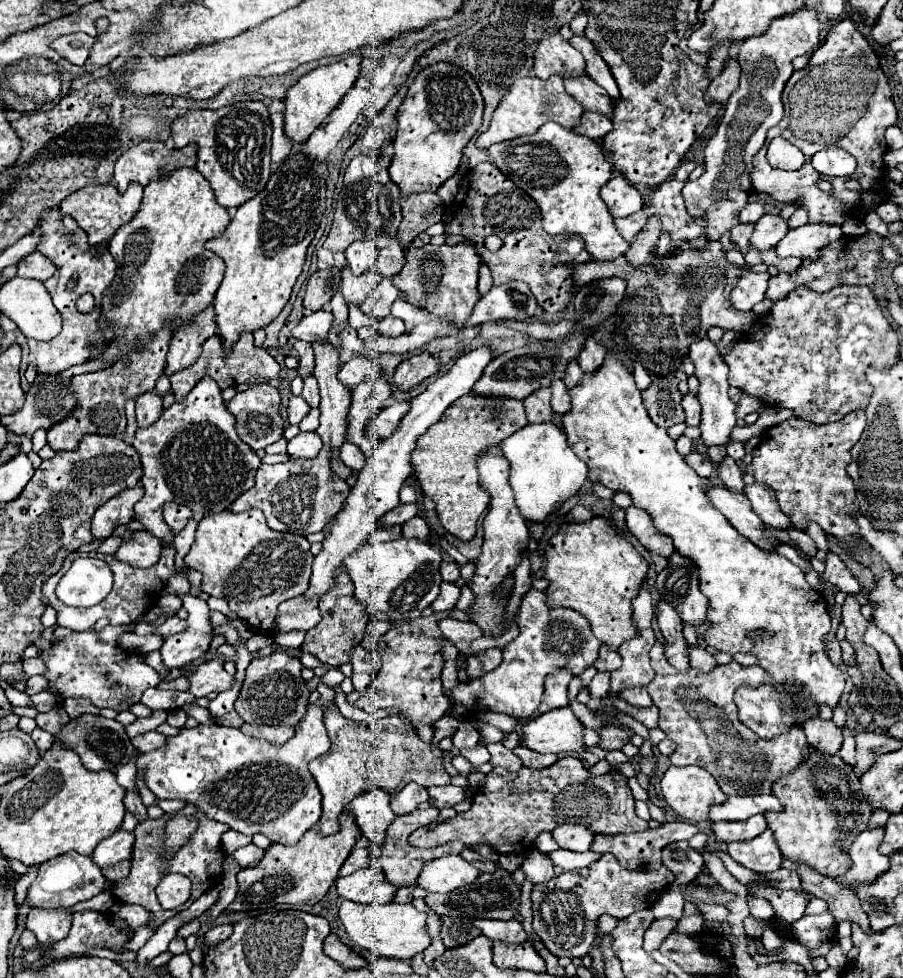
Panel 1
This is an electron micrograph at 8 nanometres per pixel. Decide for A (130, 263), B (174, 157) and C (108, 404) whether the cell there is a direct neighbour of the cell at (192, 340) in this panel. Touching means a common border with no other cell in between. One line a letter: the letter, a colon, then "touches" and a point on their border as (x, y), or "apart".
A: touches (194, 315)
B: apart
C: touches (167, 352)

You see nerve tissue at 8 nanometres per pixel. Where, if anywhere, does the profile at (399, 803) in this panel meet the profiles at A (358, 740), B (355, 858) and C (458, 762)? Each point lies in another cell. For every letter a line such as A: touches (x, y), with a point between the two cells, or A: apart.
A: touches (410, 782)
B: apart
C: apart

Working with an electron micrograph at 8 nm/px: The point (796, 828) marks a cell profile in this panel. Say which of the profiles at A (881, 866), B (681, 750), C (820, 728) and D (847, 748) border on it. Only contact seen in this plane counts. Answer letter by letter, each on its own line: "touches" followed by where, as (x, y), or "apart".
A: touches (850, 855)
B: touches (790, 771)
C: touches (822, 750)
D: touches (843, 760)

